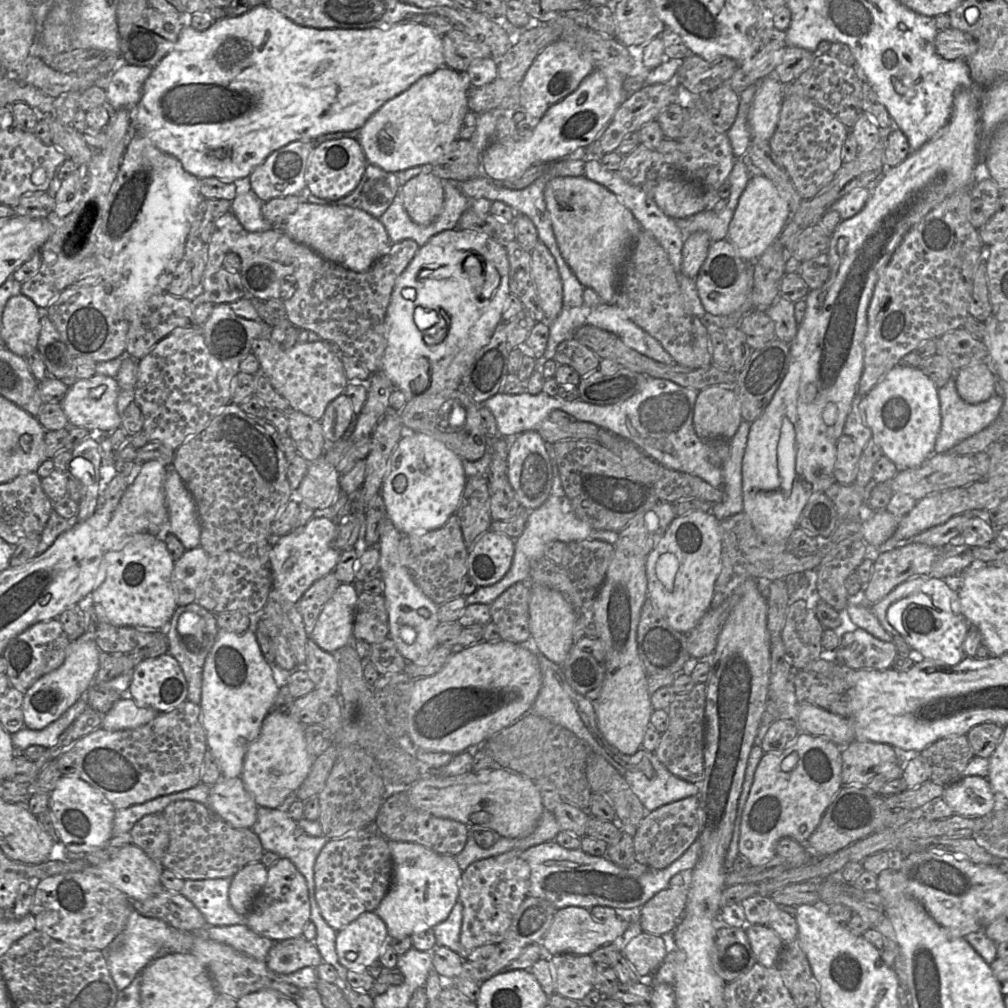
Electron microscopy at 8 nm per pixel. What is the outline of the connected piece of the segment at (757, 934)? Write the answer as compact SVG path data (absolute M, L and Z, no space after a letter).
M746 925L746 934L758 963L765 967L776 967L784 942L766 925Z

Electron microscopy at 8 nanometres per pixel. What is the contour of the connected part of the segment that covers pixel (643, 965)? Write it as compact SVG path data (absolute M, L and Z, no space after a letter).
M642 932L628 942L624 955L641 977L640 983L647 985L670 950L663 937Z

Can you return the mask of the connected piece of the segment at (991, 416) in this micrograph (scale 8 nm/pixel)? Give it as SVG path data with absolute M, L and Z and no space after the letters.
M955 374L943 387L938 389L938 395L941 411L941 428L934 447L935 453L947 452L961 441L988 427L999 418L1004 405L1004 398L997 394L994 394L987 401L978 404L965 402L957 392Z

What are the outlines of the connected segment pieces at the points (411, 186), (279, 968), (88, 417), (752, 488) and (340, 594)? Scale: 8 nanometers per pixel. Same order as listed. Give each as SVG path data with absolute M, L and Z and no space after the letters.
M427 167L401 187L402 201L410 219L419 226L428 226L440 215L444 203L442 180Z
M299 936L275 942L265 962L276 974L291 974L308 966L317 968L322 957L314 941Z
M95 374L86 379L66 382L69 390L60 403L69 421L69 426L83 427L91 432L91 435L111 434L122 424L122 416L117 409L117 399L121 392L119 384L114 377Z
M961 88L955 94L952 113L947 123L921 148L910 152L899 165L889 168L882 176L877 186L872 190L871 196L862 210L853 217L842 220L833 233L830 234L829 247L827 249L831 268L830 276L823 286L810 290L805 298L807 308L804 319L799 324L796 336L790 344L790 363L787 374L763 414L751 423L742 461L743 511L750 517L756 531L765 538L775 539L777 541L789 540L795 529L799 527L801 512L809 498L818 492L825 493L827 488L835 481L833 471L837 458L837 443L843 432L853 399L858 394L858 384L864 367L864 340L867 332L867 311L875 285L905 234L944 199L964 187L971 187L978 179L978 138L978 92L976 92L975 89Z
M353 583L340 584L324 605L310 636L322 650L333 654L352 643L357 599Z

